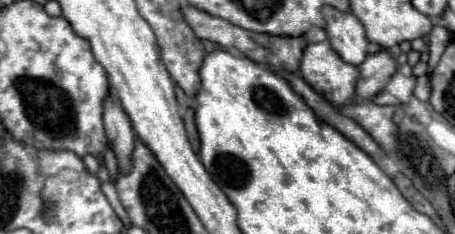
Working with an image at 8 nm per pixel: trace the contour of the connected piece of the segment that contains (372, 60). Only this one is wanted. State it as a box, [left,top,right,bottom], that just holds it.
[357,51,397,99]

